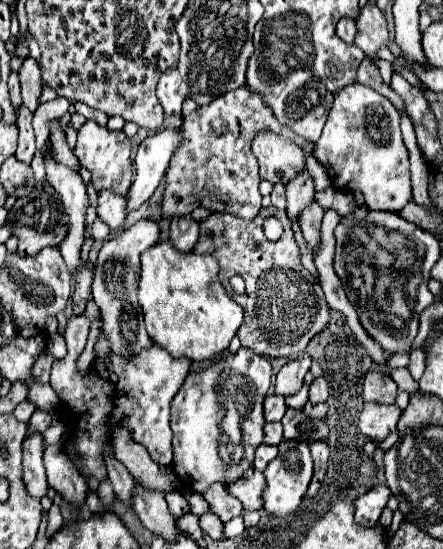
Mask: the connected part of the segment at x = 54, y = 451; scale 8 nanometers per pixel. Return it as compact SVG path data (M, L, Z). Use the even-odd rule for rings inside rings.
M47 446L43 452L43 462L49 478L49 486L63 496L65 502L69 502L77 512L81 512L85 498L87 498L87 480L77 472L77 468L71 464L69 456L59 446Z

